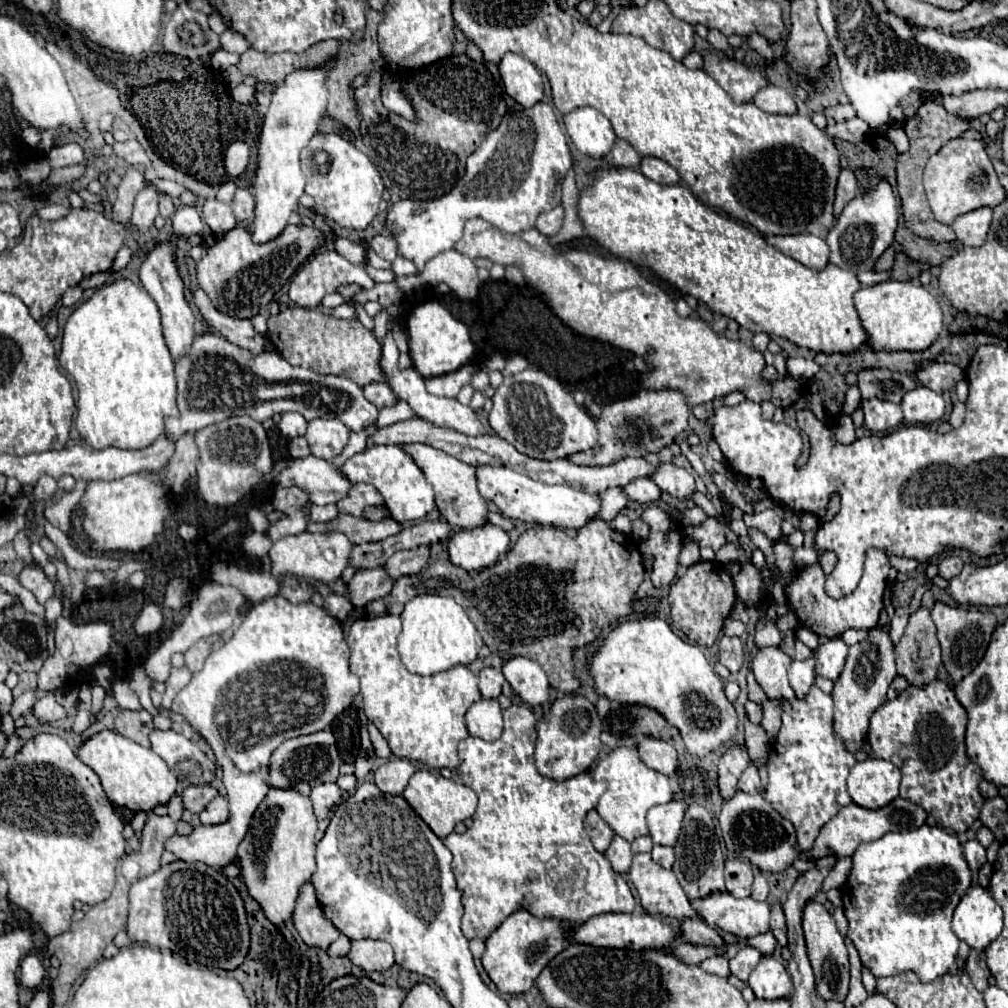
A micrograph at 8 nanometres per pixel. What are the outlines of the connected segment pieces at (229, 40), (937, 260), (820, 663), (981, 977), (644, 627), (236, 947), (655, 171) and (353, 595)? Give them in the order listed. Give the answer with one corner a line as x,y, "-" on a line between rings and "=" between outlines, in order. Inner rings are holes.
226,29
222,35
220,35
220,43
222,43
222,49
230,51
230,53
244,53
248,49
248,43
244,41
244,37
236,35
234,31
=
898,229
896,241
900,243
902,251
914,259
928,265
942,265
948,257
956,255
956,249
950,243
936,243
932,239
920,239
910,229
=
830,639
816,651
816,675
836,681
848,655
848,645
842,639
=
970,949
968,957
966,957
964,971
970,975
972,985
974,985
978,991
984,991
984,989
988,987
990,969
988,969
988,965
986,965
986,953
984,953
984,951
=
644,617
620,623
606,635
588,661
594,691
600,697
656,709
680,731
692,755
704,757
722,743
734,739
738,715
724,695
720,677
714,673
700,647
682,641
664,619
=
174,861
130,887
128,935
136,943
170,949
208,969
238,969
250,949
244,901
220,869
204,863
=
642,157
640,171
648,179
652,179
656,183
662,183
662,185
676,185
680,181
680,175
676,173
676,169
670,167
666,161
658,159
658,157
=
384,567
358,571
348,583
350,601
354,607
364,607
366,603
388,595
388,591
392,591
392,585
394,585
394,579
386,573

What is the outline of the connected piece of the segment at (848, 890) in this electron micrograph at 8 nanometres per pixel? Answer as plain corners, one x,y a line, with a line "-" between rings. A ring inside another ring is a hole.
924,825
904,833
886,833
876,841
862,843
852,855
852,861
852,871
842,887
842,901
850,923
848,935
856,945
862,963
874,977
914,971
922,983
930,983
948,973
952,965
956,965
960,943
950,927
952,913
972,885
972,871
964,859
958,837
938,825

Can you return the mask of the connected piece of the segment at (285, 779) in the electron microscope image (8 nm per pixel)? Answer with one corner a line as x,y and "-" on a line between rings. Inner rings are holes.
318,731
312,735
284,741
272,755
268,783
272,787
296,787
302,795
308,795
316,785
338,779
340,755
336,751
336,739
330,731

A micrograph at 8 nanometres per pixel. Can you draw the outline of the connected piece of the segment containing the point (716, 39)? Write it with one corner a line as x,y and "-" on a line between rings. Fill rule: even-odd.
710,29
710,33
708,33
708,43
716,49
716,51
726,51
728,49
728,41
726,41
726,37
720,33
720,31
716,31
716,29

